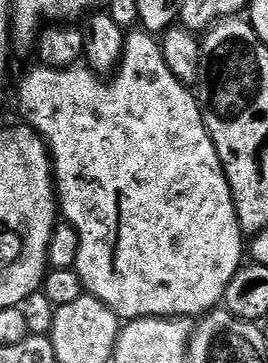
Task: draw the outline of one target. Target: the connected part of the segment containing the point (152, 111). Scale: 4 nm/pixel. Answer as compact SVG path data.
M133 32L125 39L125 54L121 57L121 65L117 67L115 75L112 77L113 83L110 86L104 86L104 81L99 80L98 75L84 65L78 64L68 70L50 70L49 67L38 65L37 70L33 70L21 82L21 87L17 90L17 102L21 105L21 114L26 123L32 126L49 146L49 153L53 159L53 176L57 188L57 200L59 203L60 213L63 215L64 221L70 222L75 228L75 232L79 232L79 256L77 257L76 272L81 278L81 283L85 285L86 291L92 297L99 299L100 302L105 302L107 308L111 308L117 314L117 317L122 320L132 320L134 318L188 318L190 316L205 316L214 308L222 305L225 293L227 292L227 284L231 284L231 280L235 276L235 272L241 269L243 259L247 254L247 242L241 233L241 225L239 224L239 216L237 209L233 203L231 196L231 188L227 184L227 176L223 164L217 155L215 144L211 140L211 136L205 127L205 121L201 115L201 103L197 101L197 95L188 86L184 86L179 79L171 72L171 68L167 68L167 60L163 60L163 52L161 51L161 43L154 35L144 32Z

